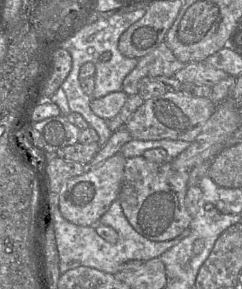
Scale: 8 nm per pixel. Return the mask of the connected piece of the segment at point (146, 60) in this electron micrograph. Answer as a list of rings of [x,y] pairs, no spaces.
[[[164,40],[152,52],[138,59],[136,67],[124,78],[122,91],[128,96],[136,95],[142,78],[174,77],[185,65],[176,59]]]

